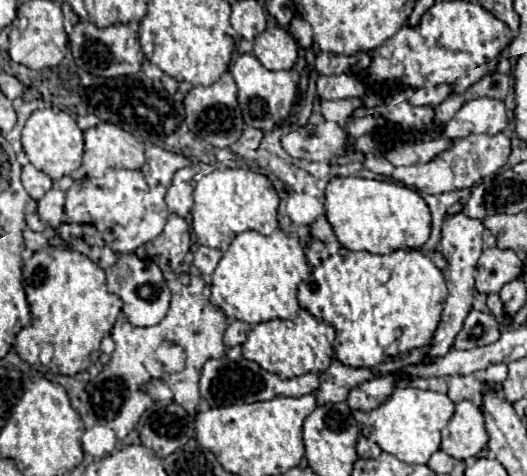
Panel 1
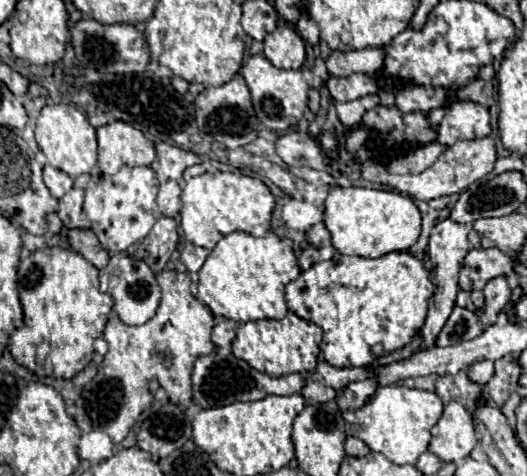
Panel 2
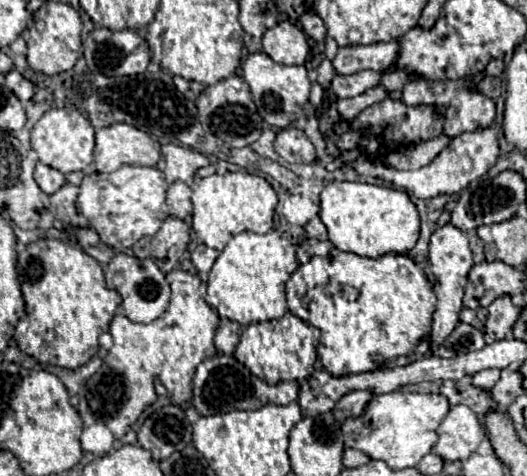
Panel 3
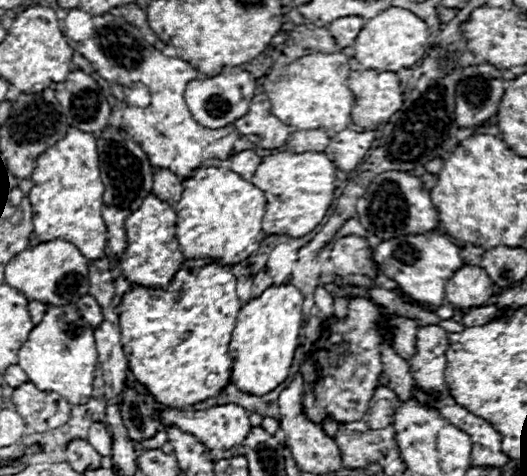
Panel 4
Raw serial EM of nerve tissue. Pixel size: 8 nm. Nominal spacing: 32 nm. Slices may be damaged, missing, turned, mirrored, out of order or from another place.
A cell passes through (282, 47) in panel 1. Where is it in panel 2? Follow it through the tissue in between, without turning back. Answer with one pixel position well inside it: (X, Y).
(284, 48)

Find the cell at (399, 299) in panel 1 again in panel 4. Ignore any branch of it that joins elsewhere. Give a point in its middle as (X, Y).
(177, 342)

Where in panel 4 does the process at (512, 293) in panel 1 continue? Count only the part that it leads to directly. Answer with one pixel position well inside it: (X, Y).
(164, 469)

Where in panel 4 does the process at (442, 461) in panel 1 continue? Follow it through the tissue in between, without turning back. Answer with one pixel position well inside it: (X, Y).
(15, 376)

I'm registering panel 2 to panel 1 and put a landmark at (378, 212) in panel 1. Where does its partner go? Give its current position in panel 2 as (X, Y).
(374, 219)

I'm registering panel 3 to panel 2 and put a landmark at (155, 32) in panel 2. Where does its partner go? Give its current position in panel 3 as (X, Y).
(156, 33)

